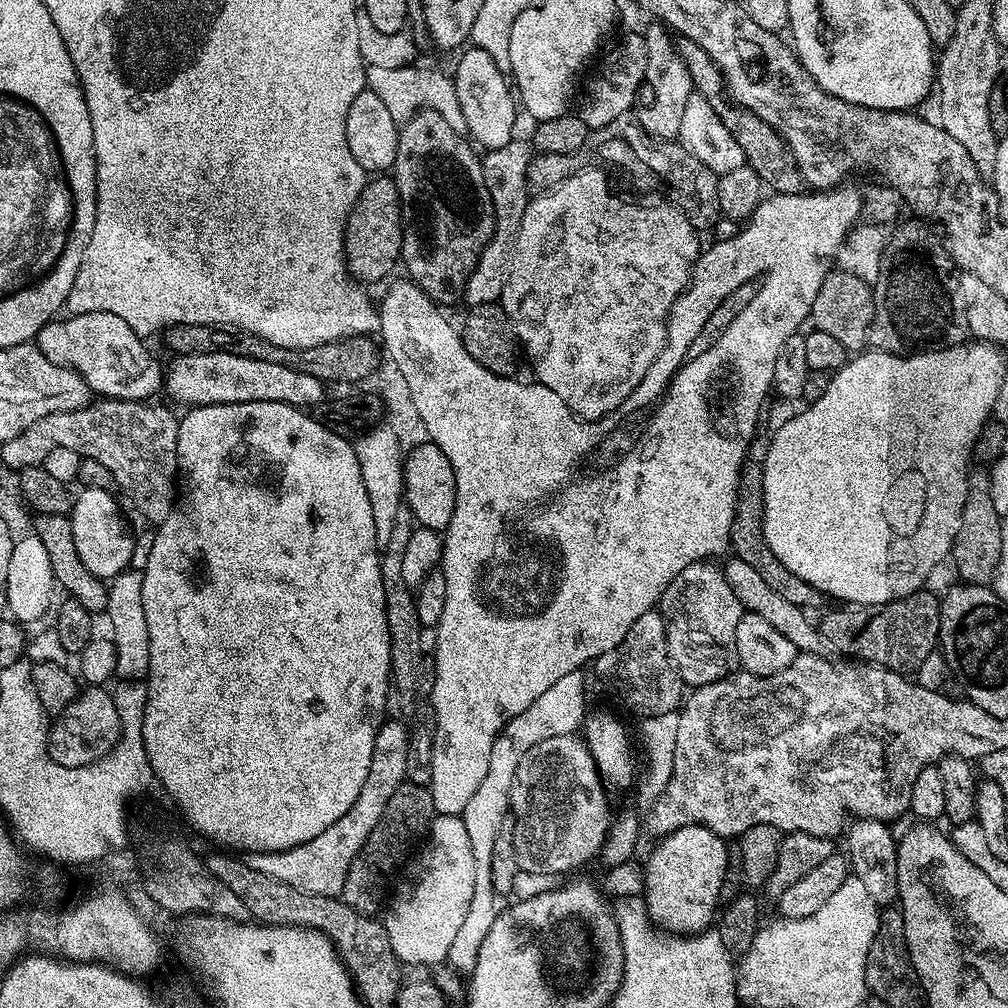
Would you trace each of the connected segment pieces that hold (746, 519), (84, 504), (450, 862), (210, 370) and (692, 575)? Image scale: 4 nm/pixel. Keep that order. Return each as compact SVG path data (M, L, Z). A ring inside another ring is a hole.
M759 482L737 484L736 513L730 526L728 543L735 559L748 563L770 585L770 590L776 591L781 598L786 598L786 602L794 602L794 606L805 610L813 610L812 608L818 607L820 603L825 603L826 597L823 592L790 574L790 570L786 570L786 566L782 566L782 562L778 562L778 558L770 550L764 537L764 491Z
M81 487L79 491L75 493L70 513L74 550L78 550L78 558L82 558L82 566L86 566L90 574L110 582L131 565L128 563L132 560L132 536L109 489Z
M436 816L423 844L424 849L415 853L416 861L403 869L404 881L392 900L392 912L385 911L382 916L384 933L401 965L443 965L474 895L474 854L470 851L463 819Z
M229 352L214 354L190 354L189 356L173 355L172 361L166 364L164 374L165 393L169 392L183 406L199 406L201 404L241 404L242 402L282 402L293 404L305 410L325 403L325 381L314 378L314 374L306 374L297 368L291 368L278 362L262 362L258 358L246 358Z
M699 560L686 566L678 578L664 587L658 605L664 619L668 657L680 679L693 689L721 680L733 671L736 631L742 619L738 598L730 590L723 571L712 564L715 563Z

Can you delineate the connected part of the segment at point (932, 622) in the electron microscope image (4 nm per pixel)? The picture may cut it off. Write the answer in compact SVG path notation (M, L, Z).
M928 591L911 592L909 596L885 604L836 606L833 612L826 613L818 620L821 641L844 656L853 656L856 659L853 661L867 662L869 665L889 668L892 672L901 674L915 674L922 666L922 662L926 662L926 654L937 651L940 639L940 602L937 593Z

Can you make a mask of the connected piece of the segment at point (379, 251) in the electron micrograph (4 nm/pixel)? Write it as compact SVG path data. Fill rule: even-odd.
M376 174L365 183L362 194L354 202L344 227L344 262L352 279L361 285L384 280L401 263L402 226L400 199L395 179L388 174Z

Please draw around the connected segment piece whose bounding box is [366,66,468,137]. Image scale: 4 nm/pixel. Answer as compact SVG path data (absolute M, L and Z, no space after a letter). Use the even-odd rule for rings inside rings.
M379 66L368 68L366 72L367 91L378 94L382 102L386 105L386 110L398 122L409 120L416 112L421 112L423 108L434 110L450 122L450 130L459 136L468 136L466 118L462 118L462 106L458 106L458 94L456 87L449 73L435 72L432 68L416 68L409 66L398 70L385 70Z

